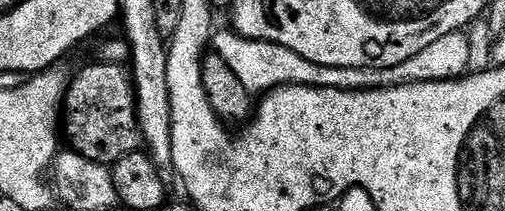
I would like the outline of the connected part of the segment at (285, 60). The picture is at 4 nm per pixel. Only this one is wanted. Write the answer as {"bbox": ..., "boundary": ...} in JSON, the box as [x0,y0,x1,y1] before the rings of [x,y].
{"bbox":[212,28,468,96],"boundary":[[[232,28],[218,29],[212,35],[212,49],[239,76],[243,88],[254,95],[261,96],[281,86],[326,86],[336,90],[371,90],[379,86],[402,86],[405,82],[445,82],[449,78],[462,77],[468,71],[468,36],[465,32],[448,34],[435,40],[419,52],[419,56],[411,56],[403,64],[392,66],[386,70],[368,70],[367,68],[331,68],[323,64],[315,64],[311,60],[303,60],[299,52],[291,52],[291,48],[283,48],[274,42],[260,42],[245,38]]]}

